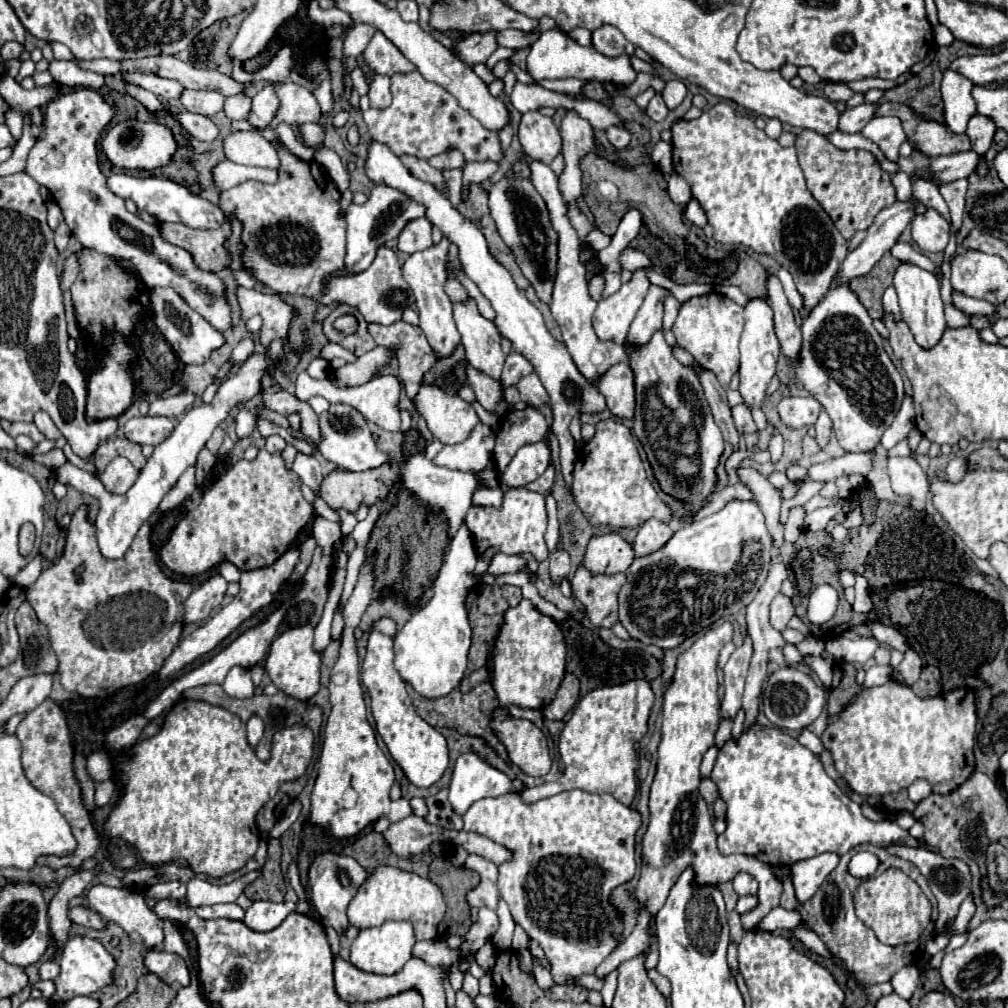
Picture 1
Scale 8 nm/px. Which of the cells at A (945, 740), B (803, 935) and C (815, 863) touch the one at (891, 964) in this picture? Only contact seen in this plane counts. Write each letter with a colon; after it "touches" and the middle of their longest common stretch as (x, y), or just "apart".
A: apart
B: touches (820, 939)
C: touches (817, 888)

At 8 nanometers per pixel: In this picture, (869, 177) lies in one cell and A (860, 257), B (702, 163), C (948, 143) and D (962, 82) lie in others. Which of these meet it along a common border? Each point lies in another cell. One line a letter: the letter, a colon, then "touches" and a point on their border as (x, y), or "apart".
A: touches (877, 214)
B: touches (815, 198)
C: apart
D: apart

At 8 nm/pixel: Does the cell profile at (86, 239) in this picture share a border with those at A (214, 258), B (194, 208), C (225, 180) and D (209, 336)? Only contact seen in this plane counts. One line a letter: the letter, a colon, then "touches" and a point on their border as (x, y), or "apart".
A: touches (184, 249)
B: touches (113, 191)
C: apart
D: touches (189, 306)

